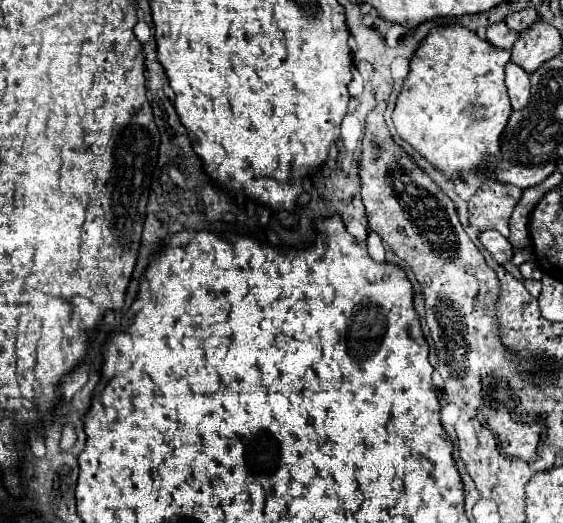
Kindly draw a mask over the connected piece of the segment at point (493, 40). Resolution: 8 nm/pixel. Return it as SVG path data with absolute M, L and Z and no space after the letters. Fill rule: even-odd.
M499 21L499 23L491 23L487 27L487 41L495 47L501 47L501 49L507 49L511 51L513 43L517 39L517 33L513 29L507 27L505 21Z

